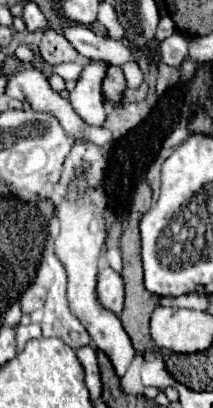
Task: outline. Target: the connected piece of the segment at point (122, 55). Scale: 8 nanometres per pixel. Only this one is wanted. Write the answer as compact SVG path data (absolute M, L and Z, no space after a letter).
M64 20L60 26L60 32L74 46L74 50L88 60L108 62L108 64L134 60L132 50L124 42L104 38L82 24L72 24L70 20Z

